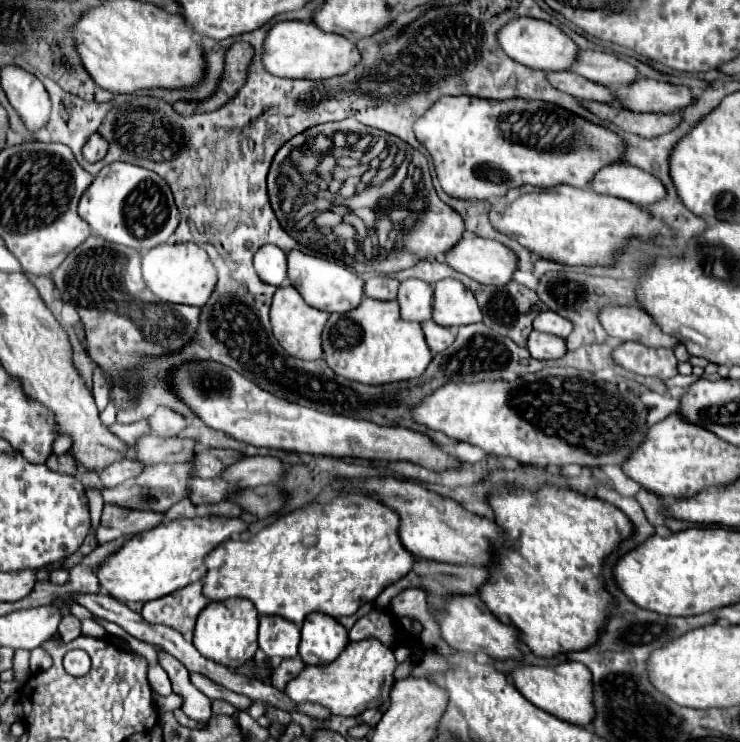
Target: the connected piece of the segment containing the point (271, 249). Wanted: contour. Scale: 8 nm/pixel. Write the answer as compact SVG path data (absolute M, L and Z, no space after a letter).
M264 245L254 255L254 269L264 283L280 287L286 277L286 253L276 245Z

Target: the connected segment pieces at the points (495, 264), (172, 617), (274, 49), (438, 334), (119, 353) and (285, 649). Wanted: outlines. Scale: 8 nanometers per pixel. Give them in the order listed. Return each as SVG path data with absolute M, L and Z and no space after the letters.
M474 235L462 237L446 253L446 263L484 285L506 285L516 271L516 257L508 247Z
M196 581L166 597L144 603L142 617L148 623L168 625L188 637L194 631L198 613L206 605L208 605L208 601L202 595L202 581Z
M278 21L272 25L262 47L262 65L274 77L286 79L328 79L350 71L360 61L352 41L318 29L312 21Z
M424 321L422 329L424 329L426 343L428 343L428 347L430 347L432 353L444 351L456 339L456 329L454 327L442 327L442 325L434 323L434 321Z
M88 237L52 273L62 301L72 303L86 329L86 345L92 361L116 373L142 365L144 355L178 351L198 329L200 307L172 307L160 301L142 281L140 253L136 249Z
M260 617L258 645L268 659L292 659L298 657L300 627L282 617Z

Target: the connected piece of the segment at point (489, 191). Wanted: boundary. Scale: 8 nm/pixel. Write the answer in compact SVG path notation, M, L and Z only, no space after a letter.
M468 95L460 97L440 97L424 117L414 125L416 139L428 149L436 177L442 189L450 197L458 199L496 199L502 197L508 189L520 185L534 187L556 187L572 185L586 187L592 175L610 163L616 163L624 151L622 141L608 129L592 125L570 111L560 109L558 105L544 101L526 101L526 99L506 99L506 101L488 101Z

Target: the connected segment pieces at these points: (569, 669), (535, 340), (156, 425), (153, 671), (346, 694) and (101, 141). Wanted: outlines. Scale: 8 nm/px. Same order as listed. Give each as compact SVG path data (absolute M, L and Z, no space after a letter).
M564 661L560 665L518 665L510 673L516 689L536 707L556 715L574 725L590 725L594 717L592 707L592 677L586 665Z
M532 331L526 347L534 359L558 359L566 353L566 339L560 339L550 333Z
M160 407L150 419L148 425L152 429L152 435L156 437L178 437L178 433L186 427L186 419L182 419L180 415L176 415L174 411L168 411L164 407Z
M154 663L148 667L148 681L150 681L150 687L162 697L168 697L172 693L172 683L168 679L168 673L160 667L160 663Z
M364 639L358 643L350 643L344 653L332 661L332 665L306 665L300 675L296 675L284 689L292 703L318 703L334 717L358 717L362 711L370 707L380 707L392 687L392 673L396 669L392 649L380 645L376 639Z
M94 133L94 135L86 141L86 145L84 145L84 149L82 149L82 155L84 155L84 159L86 159L88 163L96 163L96 161L104 159L106 149L108 149L108 141L106 141L104 137L100 137L98 133Z

